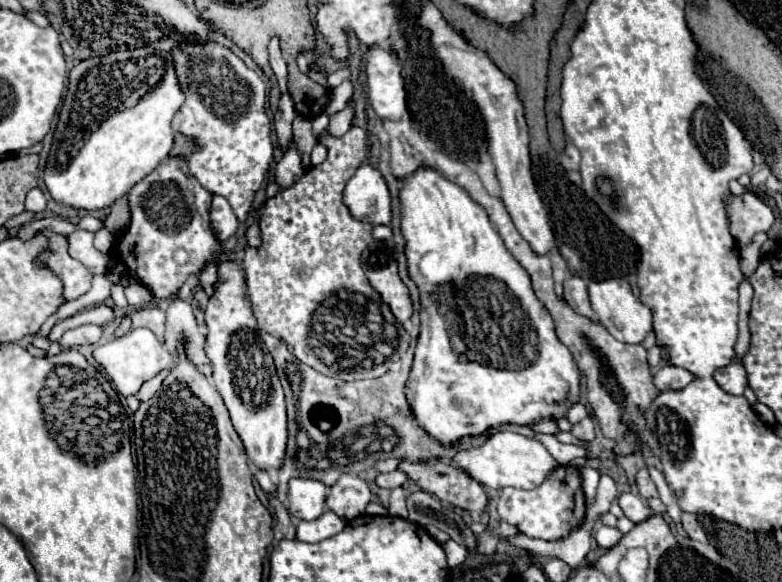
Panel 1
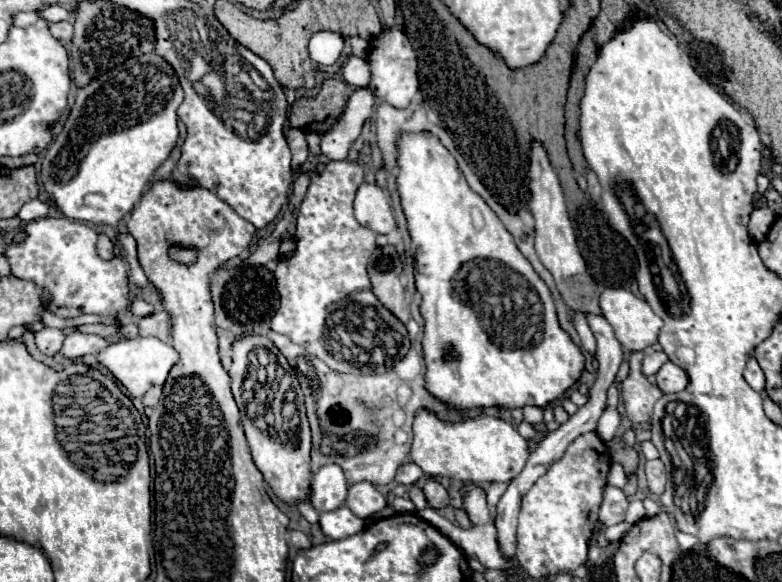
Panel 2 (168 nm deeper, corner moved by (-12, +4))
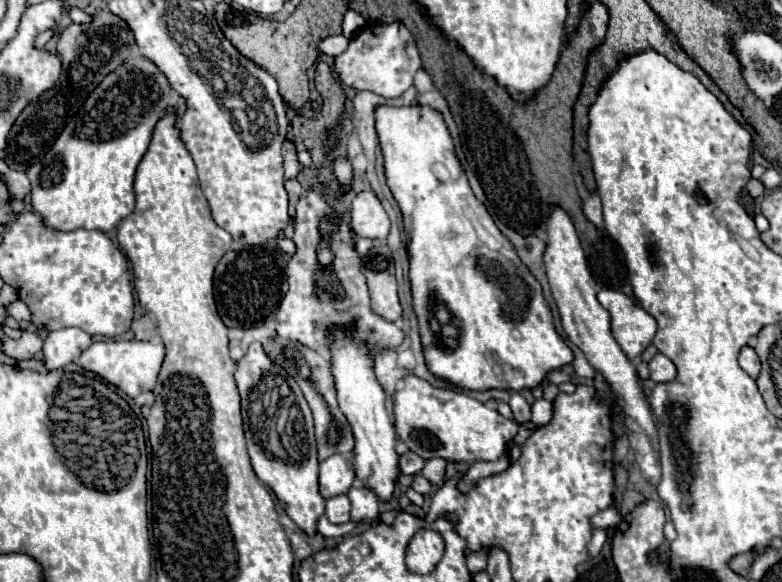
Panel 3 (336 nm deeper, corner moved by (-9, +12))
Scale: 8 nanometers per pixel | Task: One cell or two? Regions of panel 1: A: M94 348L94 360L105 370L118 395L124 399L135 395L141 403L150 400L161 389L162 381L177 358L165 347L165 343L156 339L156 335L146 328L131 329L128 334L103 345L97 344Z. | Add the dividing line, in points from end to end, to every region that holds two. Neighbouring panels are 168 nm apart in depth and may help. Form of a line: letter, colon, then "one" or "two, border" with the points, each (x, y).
A: two, border (168, 369), (166, 368), (148, 379), (134, 394)

